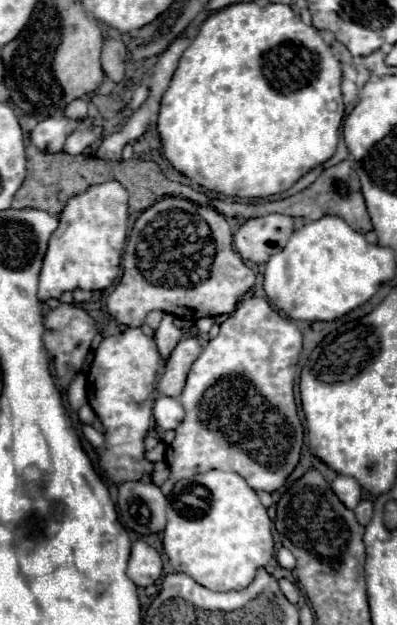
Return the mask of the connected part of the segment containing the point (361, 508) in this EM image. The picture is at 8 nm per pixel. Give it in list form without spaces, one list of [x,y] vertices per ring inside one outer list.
[[[361,500],[361,504],[355,508],[355,516],[357,516],[359,524],[367,526],[371,516],[373,516],[373,502],[371,500]]]

